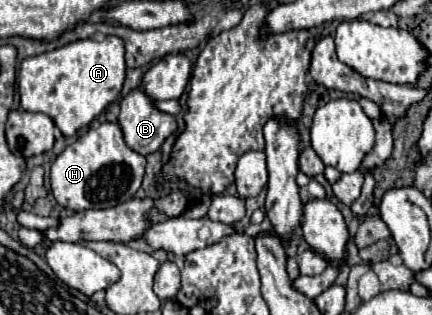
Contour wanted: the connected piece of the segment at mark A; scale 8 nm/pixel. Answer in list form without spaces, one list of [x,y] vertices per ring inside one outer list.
[[[104,37],[104,41],[84,39],[68,43],[60,49],[28,57],[20,63],[18,71],[18,91],[20,105],[24,111],[44,113],[52,117],[56,127],[66,135],[74,135],[78,129],[90,125],[108,103],[112,103],[120,91],[126,77],[124,65],[124,45],[120,37]]]

